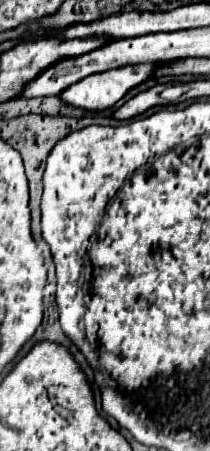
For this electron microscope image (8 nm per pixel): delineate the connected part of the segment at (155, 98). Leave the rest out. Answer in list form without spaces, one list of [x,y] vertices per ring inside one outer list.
[[[156,84],[154,88],[150,88],[150,90],[146,90],[146,92],[140,92],[138,96],[134,96],[134,98],[130,98],[126,104],[122,104],[114,114],[112,114],[112,118],[116,118],[116,120],[130,120],[130,118],[134,118],[134,116],[138,116],[138,114],[144,114],[146,110],[150,110],[150,108],[154,108],[154,106],[162,106],[164,104],[164,100],[162,100],[162,90],[166,88],[166,84]]]

